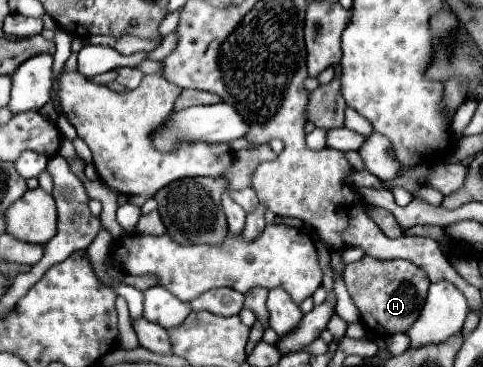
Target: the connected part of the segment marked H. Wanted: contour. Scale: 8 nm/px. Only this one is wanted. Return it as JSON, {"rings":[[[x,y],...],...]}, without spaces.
{"rings":[[[364,256],[344,268],[344,284],[362,314],[362,324],[374,336],[390,336],[414,324],[426,302],[430,280],[408,260],[376,260]]]}

